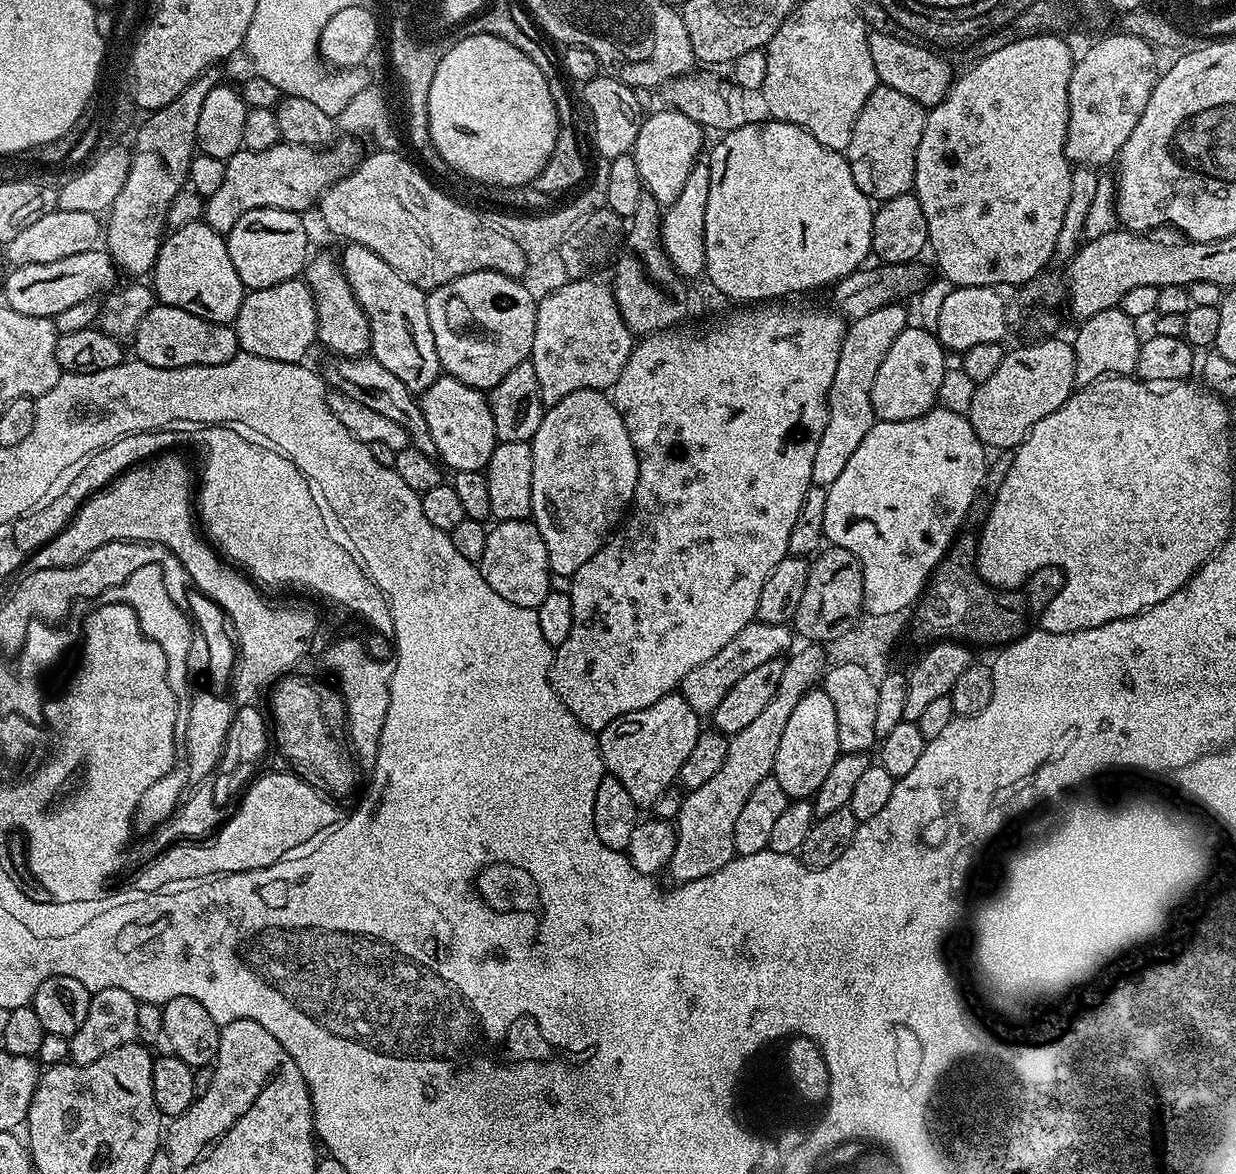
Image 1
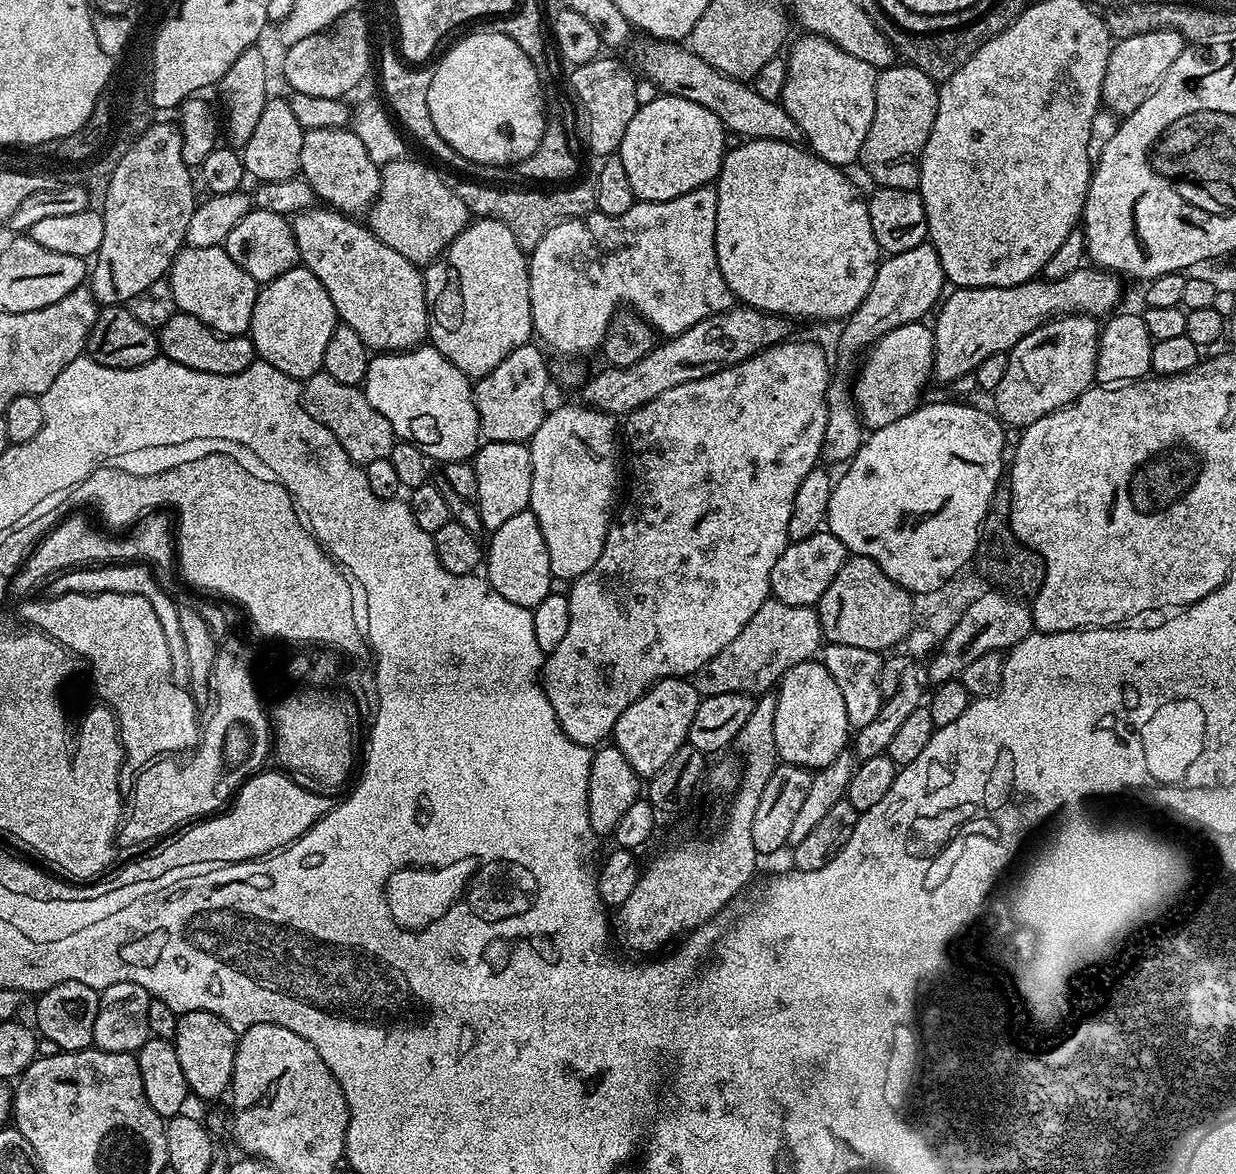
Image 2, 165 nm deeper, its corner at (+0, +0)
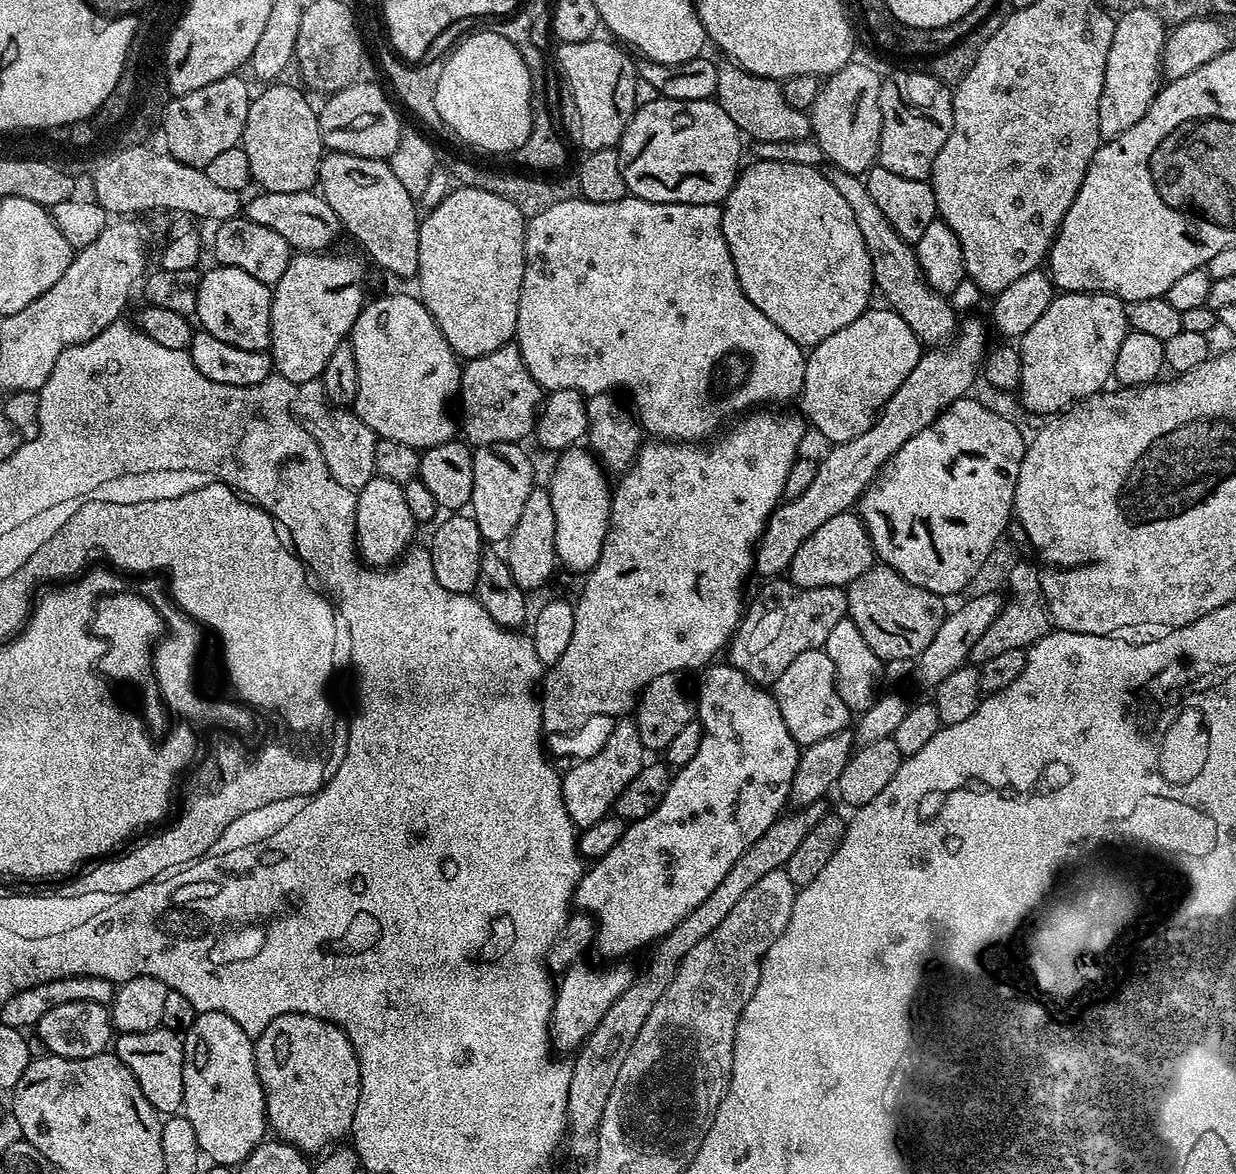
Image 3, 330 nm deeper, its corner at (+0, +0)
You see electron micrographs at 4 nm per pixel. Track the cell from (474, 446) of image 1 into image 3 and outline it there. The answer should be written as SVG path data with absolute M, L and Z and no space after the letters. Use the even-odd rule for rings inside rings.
M380 296L373 304L372 301L365 303L364 311L356 319L354 347L358 362L358 394L354 411L362 422L366 422L366 426L370 426L370 430L376 432L379 439L406 442L406 446L417 450L453 439L454 416L444 407L451 400L453 403L454 393L459 389L460 368L452 368L452 347L444 342L442 330L436 328L424 304L414 300L412 304L408 296Z

